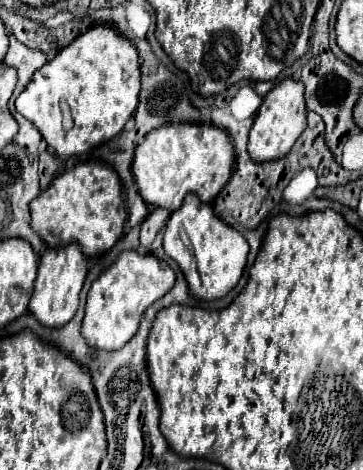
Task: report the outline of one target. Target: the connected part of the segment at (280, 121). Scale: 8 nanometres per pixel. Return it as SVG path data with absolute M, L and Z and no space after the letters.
M290 77L282 79L262 101L254 125L250 129L248 153L254 161L274 161L284 157L300 133L306 129L306 105L304 105L304 87L302 81L294 81Z

